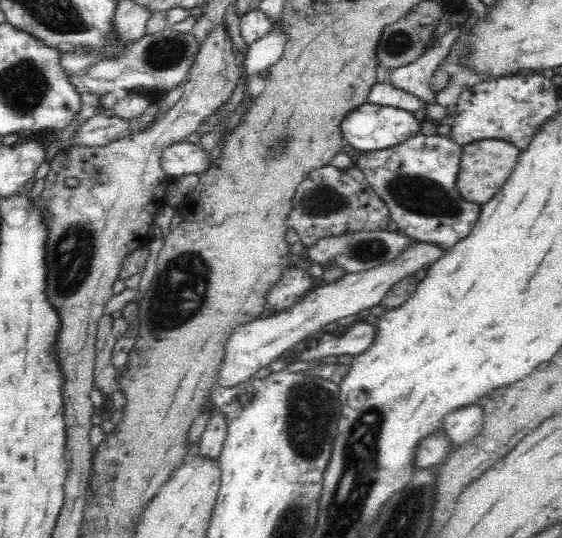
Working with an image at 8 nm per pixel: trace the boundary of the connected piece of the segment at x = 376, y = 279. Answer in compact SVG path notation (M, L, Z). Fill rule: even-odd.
M411 240L411 244L407 245L407 248L403 249L403 252L398 254L394 260L362 272L344 273L340 280L314 288L304 295L294 308L290 308L282 314L276 314L276 316L254 319L239 326L226 343L224 364L213 388L216 386L230 388L230 386L244 383L260 368L266 368L268 364L284 357L286 350L292 348L302 338L306 338L314 332L321 333L323 327L329 322L338 321L350 315L358 315L361 310L380 305L383 296L386 296L386 293L396 283L406 277L414 276L419 270L426 270L431 264L442 258L446 251L430 242Z

